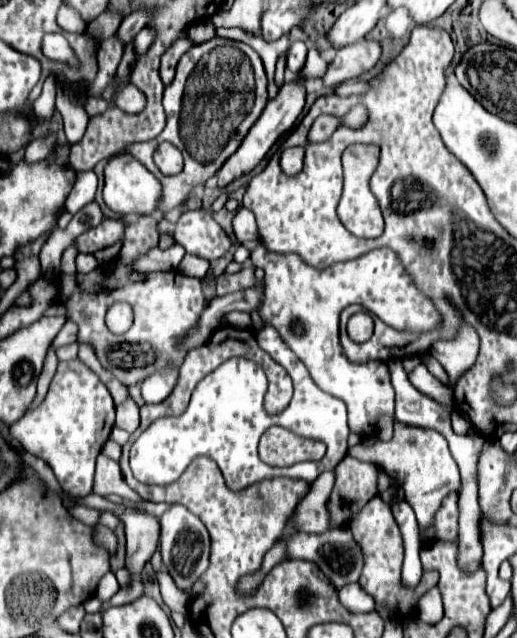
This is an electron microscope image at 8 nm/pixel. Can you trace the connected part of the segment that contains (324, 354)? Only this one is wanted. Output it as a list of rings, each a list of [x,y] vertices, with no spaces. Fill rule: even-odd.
[[[259,244],[251,252],[251,264],[265,270],[263,320],[277,328],[285,342],[289,342],[289,348],[293,348],[299,360],[307,366],[313,382],[317,382],[323,392],[341,398],[347,404],[351,430],[361,436],[373,436],[377,414],[393,416],[393,386],[385,362],[371,360],[365,364],[353,364],[345,358],[339,344],[341,310],[349,304],[361,304],[393,328],[415,334],[437,330],[443,322],[441,312],[431,298],[415,286],[413,276],[391,248],[377,248],[355,260],[317,270],[301,262],[297,254],[275,254]]]

